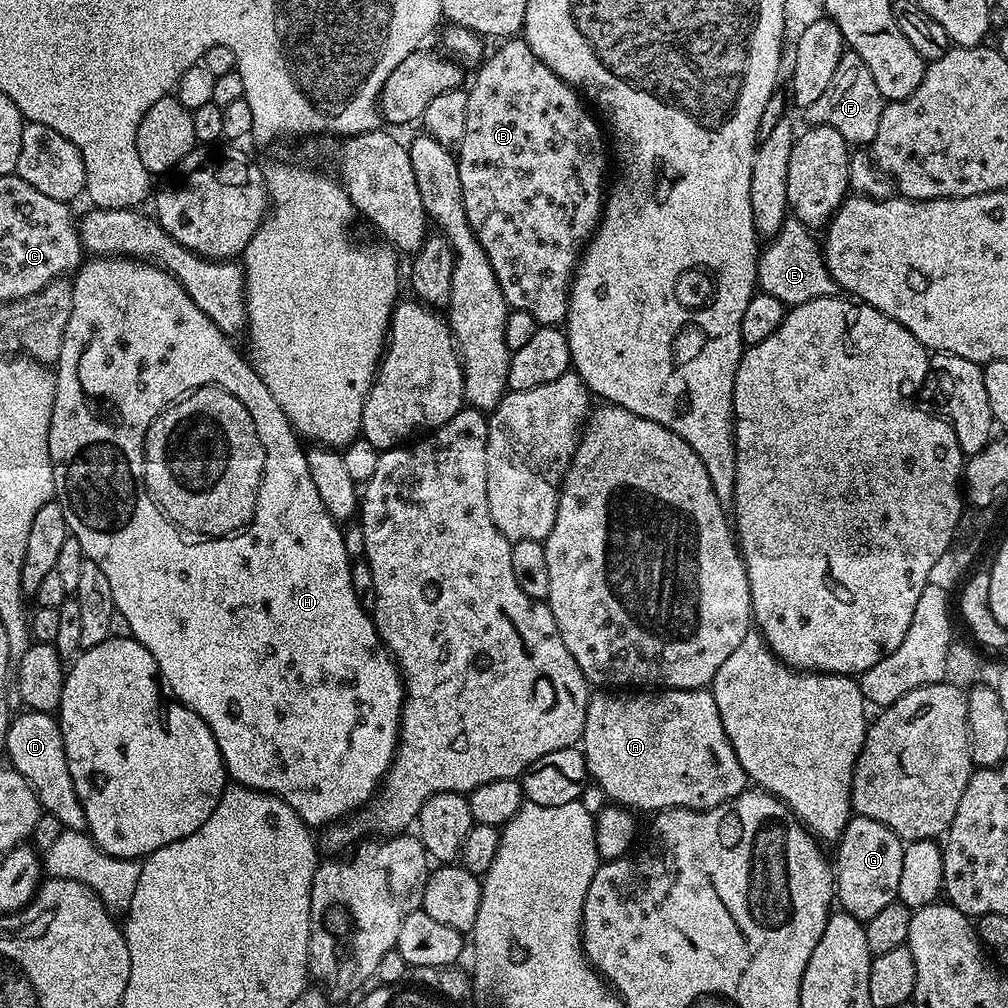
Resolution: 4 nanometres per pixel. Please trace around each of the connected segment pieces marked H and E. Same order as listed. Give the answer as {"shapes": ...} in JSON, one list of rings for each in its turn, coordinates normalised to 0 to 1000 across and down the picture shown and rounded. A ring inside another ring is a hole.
{"shapes":[[[[91,254],[75,267],[69,281],[73,304],[69,304],[69,319],[65,319],[60,356],[54,362],[56,390],[48,436],[56,479],[54,495],[62,502],[62,510],[65,510],[68,529],[77,534],[84,556],[93,558],[93,562],[105,569],[109,577],[109,589],[113,589],[115,606],[124,611],[131,626],[131,634],[149,645],[159,666],[162,682],[166,686],[168,683],[179,693],[176,695],[182,701],[192,704],[192,708],[196,708],[196,712],[208,720],[222,753],[223,767],[233,777],[242,782],[278,790],[293,804],[296,812],[300,812],[300,815],[311,823],[328,819],[358,805],[372,791],[377,775],[385,767],[385,761],[393,750],[393,740],[397,736],[397,706],[401,702],[403,689],[401,675],[397,672],[393,656],[373,628],[373,617],[366,604],[357,600],[355,589],[351,589],[351,581],[347,577],[350,557],[345,554],[343,543],[340,542],[341,529],[323,502],[319,502],[319,494],[315,494],[315,486],[308,475],[306,450],[299,434],[291,425],[288,415],[284,415],[284,407],[276,403],[272,391],[268,391],[264,379],[260,379],[249,356],[243,350],[241,353],[230,342],[227,333],[212,323],[210,316],[200,312],[196,304],[192,304],[188,292],[185,292],[183,285],[164,266],[158,266],[145,258],[133,258],[130,254]],[[206,382],[226,388],[244,403],[245,410],[252,415],[253,426],[263,447],[263,466],[255,490],[254,508],[244,524],[221,535],[189,536],[180,531],[174,520],[166,515],[143,480],[143,436],[150,420],[164,404],[174,400],[184,390]]],[[[782,216],[767,235],[757,245],[751,262],[751,283],[755,289],[772,296],[781,305],[790,305],[796,300],[808,296],[828,294],[832,291],[822,266],[818,264],[816,249],[813,241],[806,236],[807,231],[796,219]]]]}

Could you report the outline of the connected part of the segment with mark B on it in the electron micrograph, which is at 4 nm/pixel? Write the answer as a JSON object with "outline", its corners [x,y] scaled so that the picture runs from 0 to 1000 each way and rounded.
{"outline":[[[504,38],[497,44],[500,45],[489,56],[487,53],[471,68],[472,80],[469,81],[468,87],[463,88],[462,133],[458,133],[458,141],[451,152],[454,177],[458,181],[458,200],[462,204],[462,216],[478,248],[482,250],[486,264],[490,266],[490,276],[494,276],[494,284],[498,286],[498,296],[502,296],[505,307],[513,306],[530,312],[533,322],[556,323],[563,316],[563,288],[577,247],[586,238],[592,222],[595,221],[595,212],[599,208],[601,193],[599,170],[603,167],[603,155],[599,152],[600,132],[597,127],[595,132],[590,117],[583,112],[584,104],[577,98],[576,92],[558,77],[554,77],[554,73],[550,73],[550,69],[546,69],[546,65],[542,65],[539,60],[535,60],[519,38]]]}

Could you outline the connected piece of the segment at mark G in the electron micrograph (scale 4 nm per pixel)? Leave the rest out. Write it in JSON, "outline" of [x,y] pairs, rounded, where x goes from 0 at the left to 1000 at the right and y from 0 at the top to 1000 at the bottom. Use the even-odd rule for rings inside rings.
{"outline":[[[846,809],[828,838],[827,889],[832,900],[848,913],[859,915],[879,899],[890,896],[898,840],[898,834],[889,829],[887,823],[875,819],[875,815]]]}

